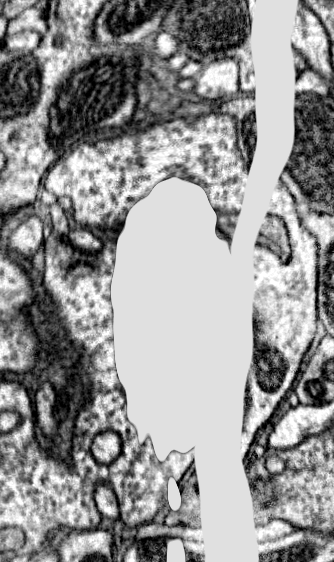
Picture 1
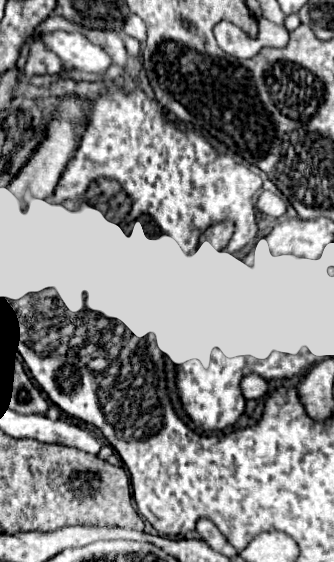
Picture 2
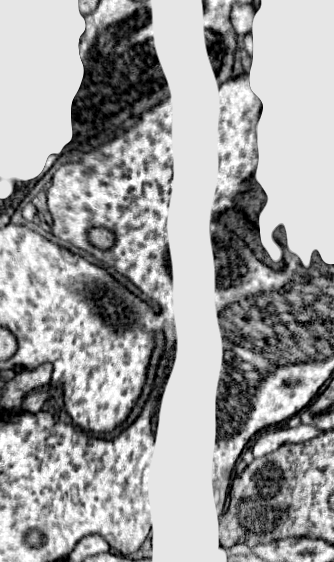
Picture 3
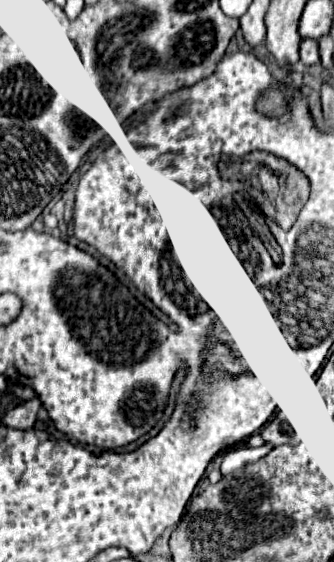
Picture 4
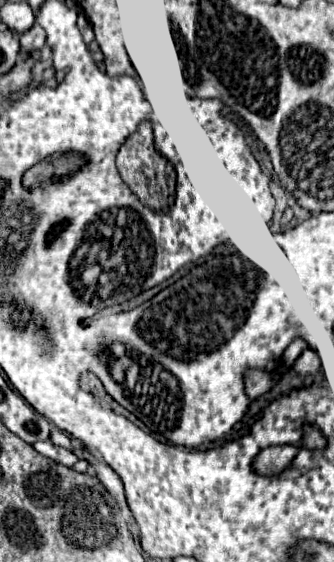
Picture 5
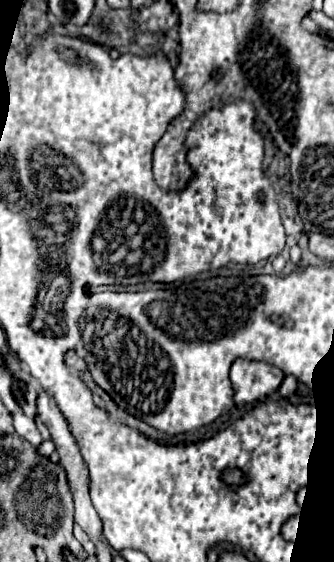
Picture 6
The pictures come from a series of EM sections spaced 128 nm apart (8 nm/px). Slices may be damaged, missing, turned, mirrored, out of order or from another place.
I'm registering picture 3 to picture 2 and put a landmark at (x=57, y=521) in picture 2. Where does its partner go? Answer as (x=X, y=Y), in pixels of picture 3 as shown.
(x=283, y=519)

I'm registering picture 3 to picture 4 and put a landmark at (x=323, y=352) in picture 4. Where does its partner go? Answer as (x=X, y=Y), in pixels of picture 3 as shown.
(x=333, y=364)

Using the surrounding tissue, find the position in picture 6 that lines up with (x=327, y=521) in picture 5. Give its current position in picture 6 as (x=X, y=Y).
(x=273, y=552)

